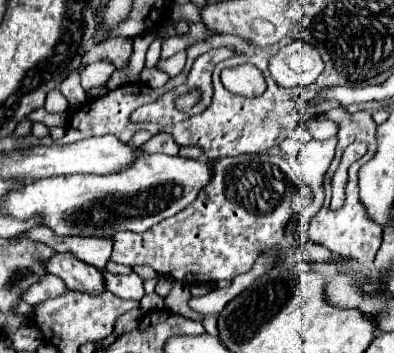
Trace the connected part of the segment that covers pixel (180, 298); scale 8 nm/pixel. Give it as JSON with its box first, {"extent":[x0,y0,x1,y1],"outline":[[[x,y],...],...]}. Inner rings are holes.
{"extent":[164,281,203,321],"outline":[[[174,281],[170,293],[164,298],[165,309],[178,313],[193,321],[202,321],[203,316],[188,306],[191,298],[190,288],[182,281]]]}

